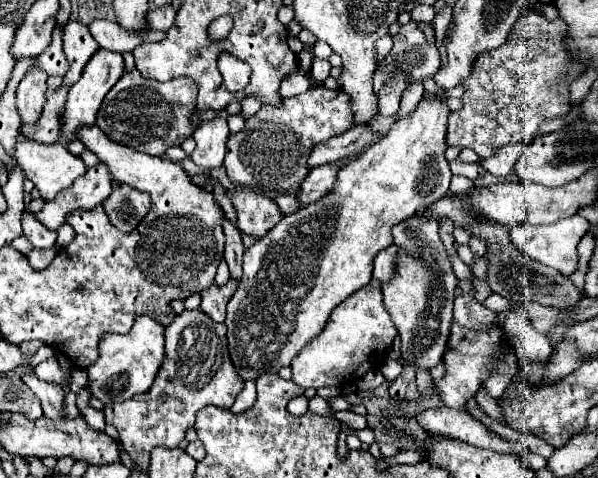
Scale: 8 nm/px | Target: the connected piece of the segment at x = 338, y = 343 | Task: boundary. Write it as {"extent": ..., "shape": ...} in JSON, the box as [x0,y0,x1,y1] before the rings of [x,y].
{"extent":[293,248,397,388],"shape":[[[397,248],[381,250],[373,260],[373,280],[361,290],[345,298],[325,322],[325,328],[315,340],[311,340],[293,360],[293,382],[303,388],[321,388],[321,386],[343,386],[347,382],[363,378],[369,370],[377,370],[391,348],[397,330],[389,312],[383,306],[381,284],[387,282],[395,272]]]}

